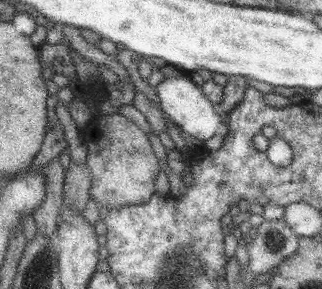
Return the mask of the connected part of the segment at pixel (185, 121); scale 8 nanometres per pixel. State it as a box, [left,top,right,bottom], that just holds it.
[153,74,222,141]

